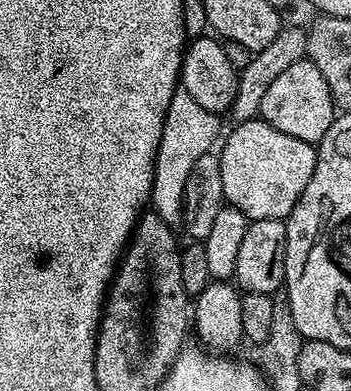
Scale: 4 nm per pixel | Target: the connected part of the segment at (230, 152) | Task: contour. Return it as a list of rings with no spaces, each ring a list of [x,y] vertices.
[[[251,118],[247,122],[238,123],[234,127],[236,130],[231,135],[224,137],[221,142],[221,147],[218,151],[219,159],[221,160],[221,184],[225,184],[225,192],[223,193],[226,205],[237,208],[249,220],[265,220],[266,218],[282,218],[286,219],[293,212],[293,208],[297,204],[297,200],[301,196],[301,192],[305,192],[305,184],[309,184],[309,180],[313,180],[313,168],[317,164],[317,150],[312,143],[305,140],[297,140],[293,136],[285,136],[285,132],[277,132],[277,128],[273,128],[268,122],[264,122],[262,118]]]

